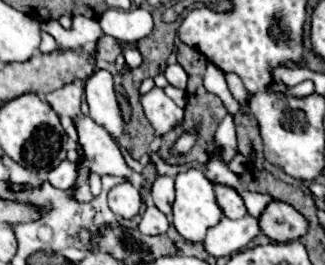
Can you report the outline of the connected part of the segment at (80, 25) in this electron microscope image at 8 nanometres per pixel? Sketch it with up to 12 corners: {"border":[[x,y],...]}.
{"border":[[74,16],[70,30],[56,20],[42,22],[62,50],[98,42],[100,24]]}

